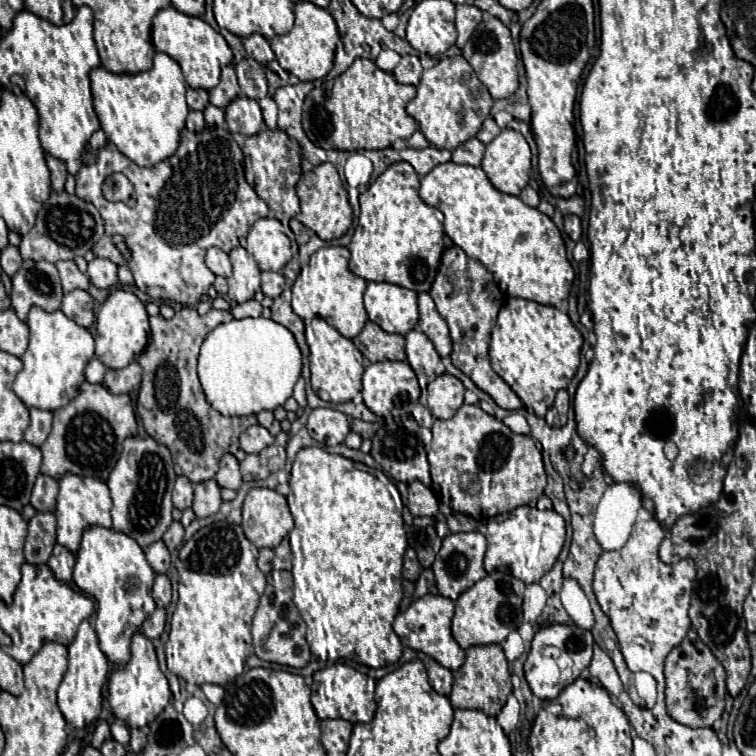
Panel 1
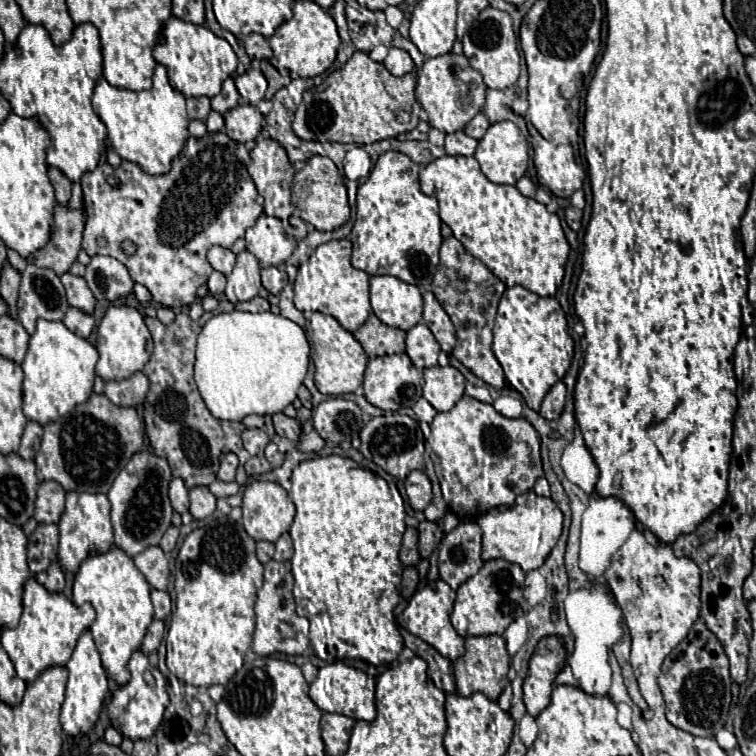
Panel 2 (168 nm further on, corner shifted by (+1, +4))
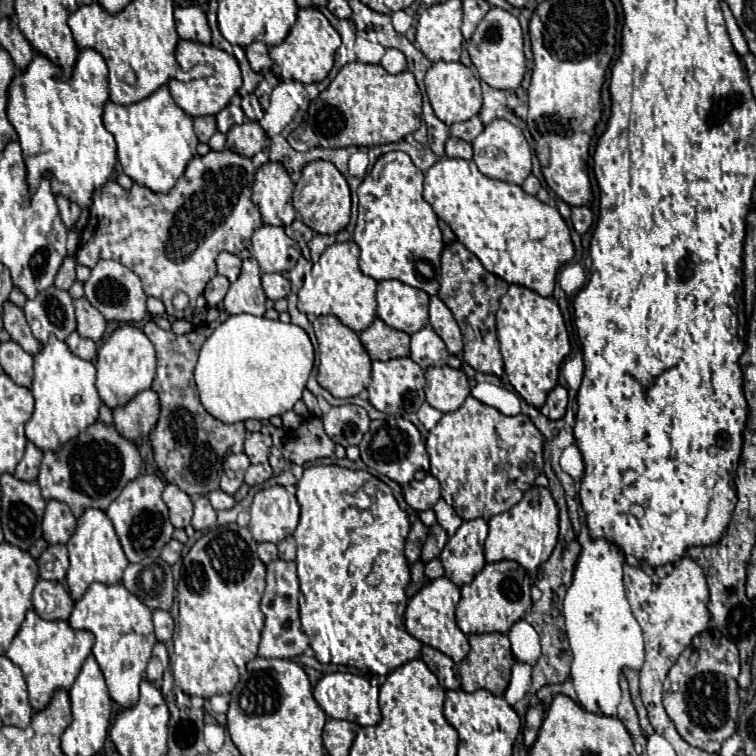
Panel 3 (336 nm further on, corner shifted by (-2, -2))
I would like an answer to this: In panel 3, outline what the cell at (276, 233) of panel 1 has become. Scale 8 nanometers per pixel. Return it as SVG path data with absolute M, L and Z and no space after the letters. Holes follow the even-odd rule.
M263 225L253 235L253 257L263 273L291 271L301 257L299 245L285 235L283 227Z

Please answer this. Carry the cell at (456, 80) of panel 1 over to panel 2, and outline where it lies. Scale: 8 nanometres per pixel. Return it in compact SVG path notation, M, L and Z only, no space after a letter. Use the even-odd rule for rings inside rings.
M446 53L424 61L422 69L418 71L416 99L426 111L430 127L448 135L462 131L464 125L468 125L468 121L472 121L472 117L482 111L486 101L486 85L482 75L470 67L464 55Z

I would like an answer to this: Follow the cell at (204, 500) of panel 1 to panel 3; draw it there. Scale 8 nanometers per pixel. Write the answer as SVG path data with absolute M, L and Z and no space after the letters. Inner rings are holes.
M197 497L193 505L195 505L195 513L193 513L193 519L191 519L193 529L201 531L201 529L211 527L217 521L217 513L211 507L211 503L209 503L207 497Z

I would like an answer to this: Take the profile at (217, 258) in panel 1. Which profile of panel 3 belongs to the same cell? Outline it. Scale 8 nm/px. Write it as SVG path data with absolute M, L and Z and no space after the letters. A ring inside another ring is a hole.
M221 253L217 257L217 273L225 275L233 283L241 273L241 259L233 253Z

